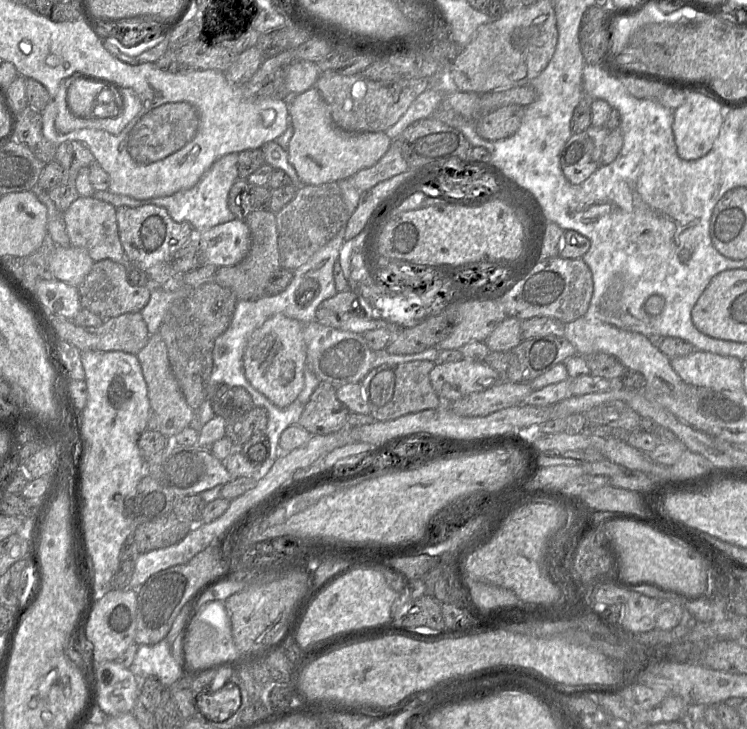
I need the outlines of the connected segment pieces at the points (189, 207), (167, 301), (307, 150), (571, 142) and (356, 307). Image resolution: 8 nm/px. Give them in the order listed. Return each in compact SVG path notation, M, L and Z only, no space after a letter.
M231 153L221 157L204 173L195 186L187 190L178 191L170 196L138 200L105 190L95 191L93 197L110 203L116 209L122 206L139 207L147 204L163 207L175 222L188 223L197 234L236 218L228 207L228 197L232 185L239 179L238 155L239 153Z
M153 287L149 302L140 311L150 335L159 332L164 316L173 302L187 297L191 290L189 287L183 287L177 291L166 291Z
M315 86L290 99L289 114L293 135L287 154L300 181L306 185L321 185L351 178L360 170L375 165L392 142L385 132L348 132L338 128Z
M591 125L581 132L572 133L560 153L560 167L570 183L582 183L601 166L603 143L608 133L604 126L593 127Z
M351 290L337 292L335 296L324 300L316 310L315 321L327 327L356 334L379 327L379 322L363 314L357 296Z

